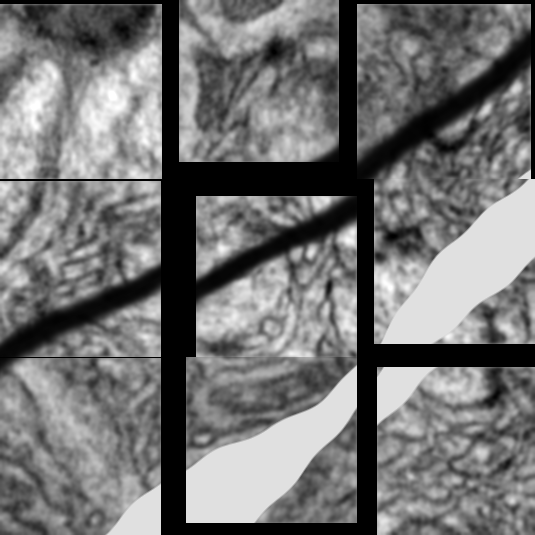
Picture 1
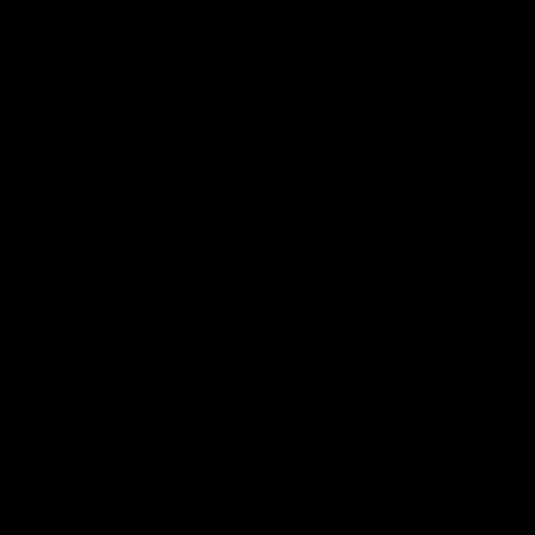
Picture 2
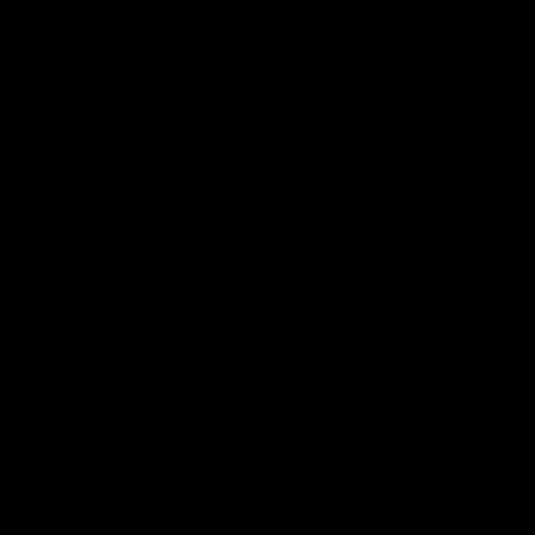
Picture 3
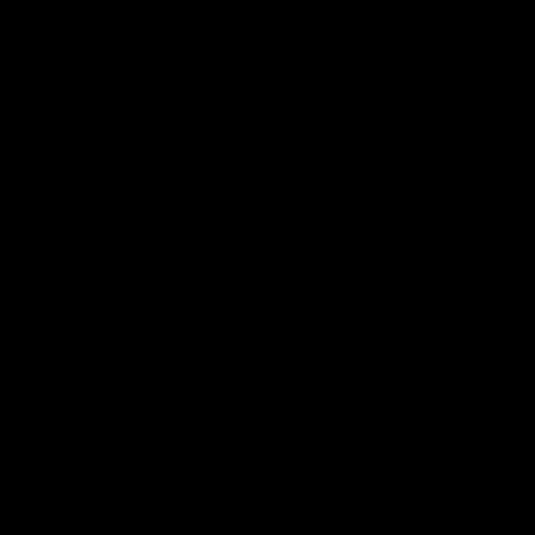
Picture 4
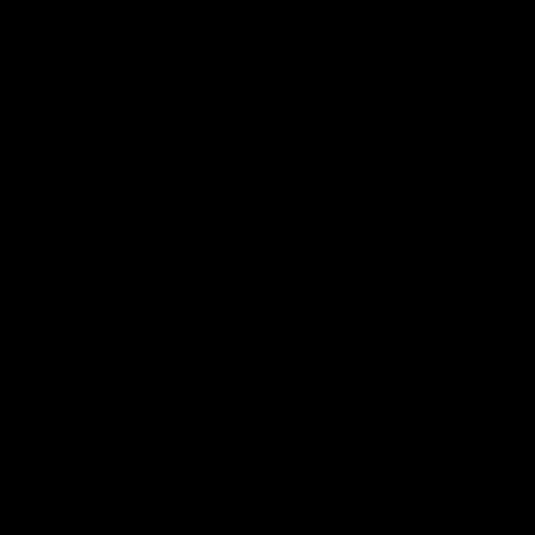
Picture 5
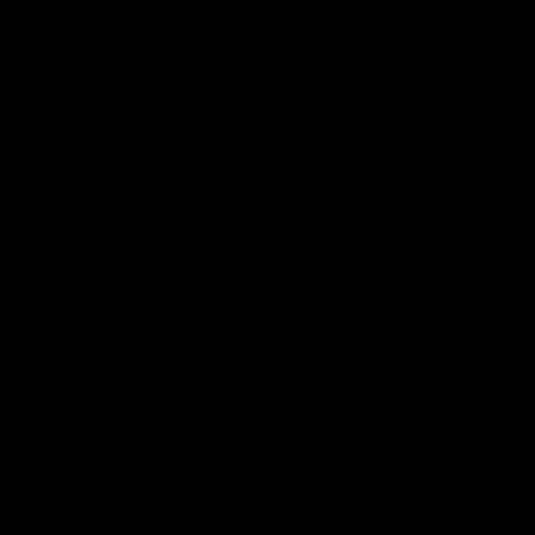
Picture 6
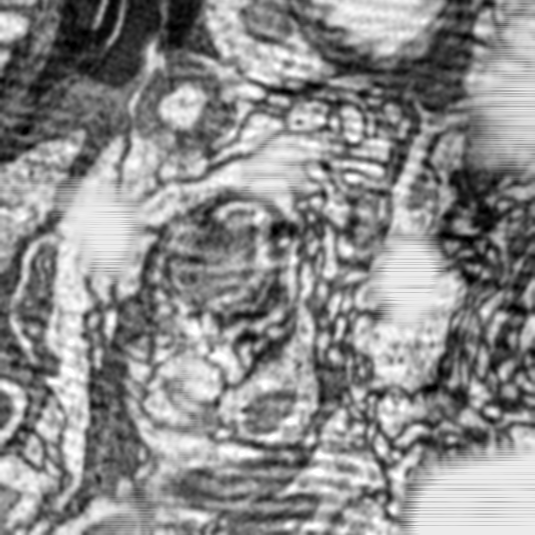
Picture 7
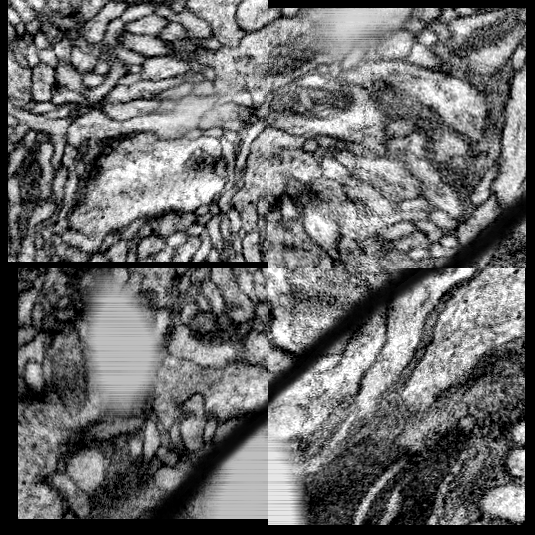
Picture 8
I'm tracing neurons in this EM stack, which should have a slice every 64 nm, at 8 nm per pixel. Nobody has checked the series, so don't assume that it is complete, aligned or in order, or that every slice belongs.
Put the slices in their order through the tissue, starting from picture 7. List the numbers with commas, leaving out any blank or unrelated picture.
7, 8, 1

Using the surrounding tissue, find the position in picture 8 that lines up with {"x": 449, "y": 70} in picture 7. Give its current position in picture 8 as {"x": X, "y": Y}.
{"x": 100, "y": 480}

